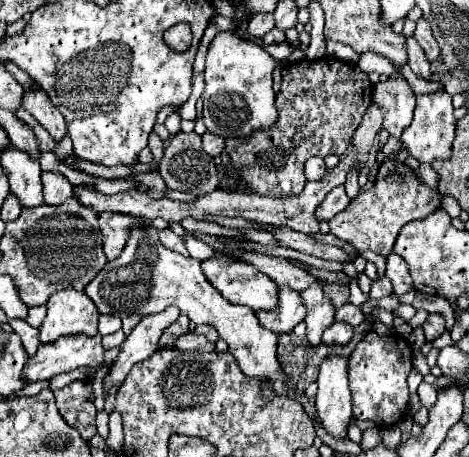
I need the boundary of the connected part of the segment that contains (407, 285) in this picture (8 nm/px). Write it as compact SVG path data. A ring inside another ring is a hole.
M391 252L391 254L387 256L385 276L391 280L393 290L395 290L397 296L413 290L413 282L411 282L411 274L409 274L407 262L405 262L399 254L395 254L395 252Z

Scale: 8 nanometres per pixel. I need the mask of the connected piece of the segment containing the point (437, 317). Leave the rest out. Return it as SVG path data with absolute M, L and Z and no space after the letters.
M429 314L429 318L423 324L425 330L425 338L427 340L435 340L445 332L445 316L441 314Z

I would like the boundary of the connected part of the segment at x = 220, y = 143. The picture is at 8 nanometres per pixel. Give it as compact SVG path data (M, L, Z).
M205 132L201 136L201 140L203 140L203 150L209 156L219 156L221 150L223 150L223 146L225 146L225 140L219 138L219 136L215 136L215 134L211 134L211 132Z

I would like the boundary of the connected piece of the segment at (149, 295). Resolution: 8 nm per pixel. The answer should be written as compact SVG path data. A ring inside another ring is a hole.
M149 222L145 224L147 228L139 230L137 226L133 226L131 238L127 240L127 246L123 250L123 254L111 262L105 264L105 268L99 272L97 278L93 278L93 282L85 288L85 294L95 302L97 310L101 314L111 314L111 316L119 316L125 318L129 314L139 314L139 316L147 316L147 314L157 314L163 312L167 306L177 306L181 312L185 312L189 316L191 322L195 324L211 324L219 336L229 344L229 352L235 356L239 368L251 376L251 378L269 378L273 382L271 390L265 390L263 396L271 398L273 394L287 394L285 392L285 374L277 362L277 336L271 334L269 330L261 328L255 312L247 306L237 306L227 302L213 286L211 282L207 282L203 270L201 270L201 260L191 258L191 256L181 256L179 252L171 252L167 250L163 244L159 244L157 232L153 228L149 228Z

